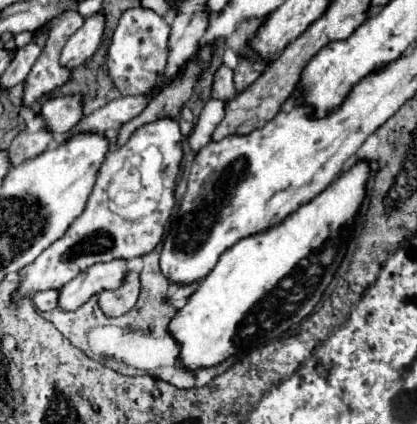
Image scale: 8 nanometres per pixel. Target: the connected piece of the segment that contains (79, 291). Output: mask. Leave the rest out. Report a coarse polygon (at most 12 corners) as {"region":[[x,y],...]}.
{"region":[[124,258],[102,262],[62,286],[60,308],[76,310],[126,278]]}

